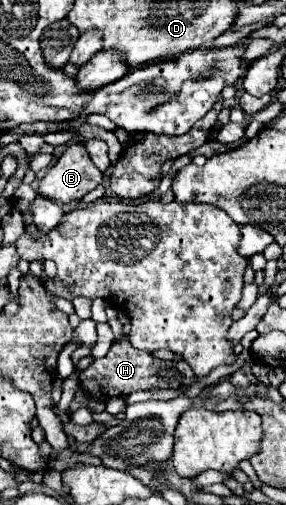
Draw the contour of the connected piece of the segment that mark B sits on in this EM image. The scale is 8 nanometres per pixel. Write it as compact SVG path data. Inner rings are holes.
M83 143L69 145L39 183L39 193L59 203L83 199L103 181Z

